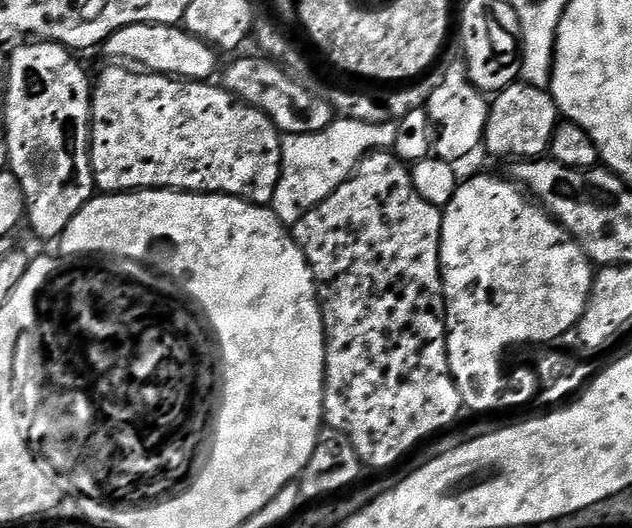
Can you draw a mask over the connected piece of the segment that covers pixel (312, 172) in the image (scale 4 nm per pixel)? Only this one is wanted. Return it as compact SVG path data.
M338 117L324 131L282 137L282 166L276 183L276 195L272 202L274 213L282 224L292 227L312 207L324 203L353 175L366 154L375 151L393 150L396 143L396 124L393 120L384 123L359 123L357 119Z

